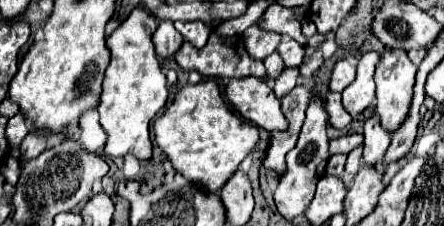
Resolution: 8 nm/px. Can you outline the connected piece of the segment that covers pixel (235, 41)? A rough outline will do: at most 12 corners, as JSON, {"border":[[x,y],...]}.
{"border":[[240,35],[188,41],[176,63],[206,77],[266,77]]}

